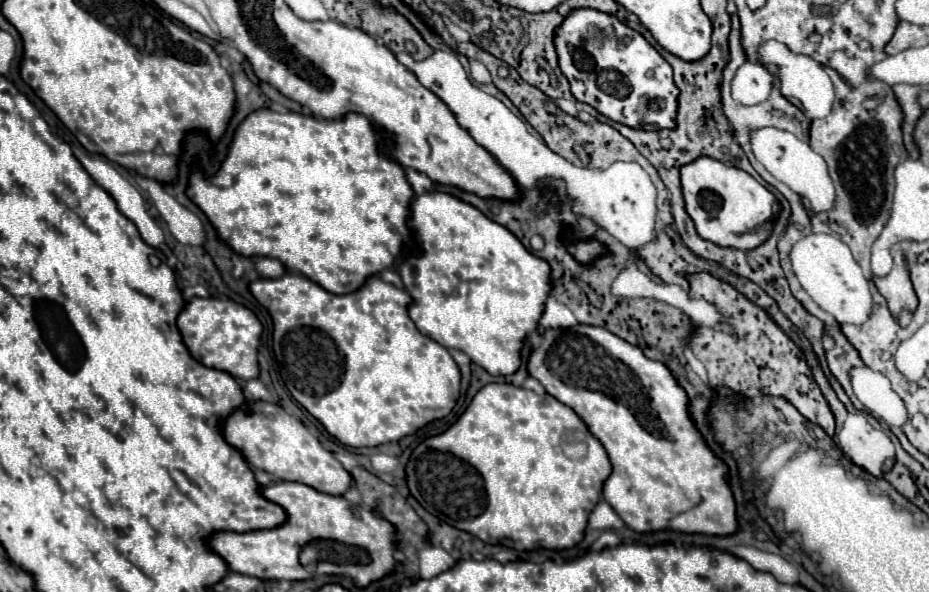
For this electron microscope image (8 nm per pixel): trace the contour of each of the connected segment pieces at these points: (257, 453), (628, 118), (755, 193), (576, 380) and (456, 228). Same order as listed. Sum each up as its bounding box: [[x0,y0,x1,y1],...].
[[224,401,352,495],[554,9,680,129],[682,157,776,251],[528,325,738,535],[398,191,552,375]]

